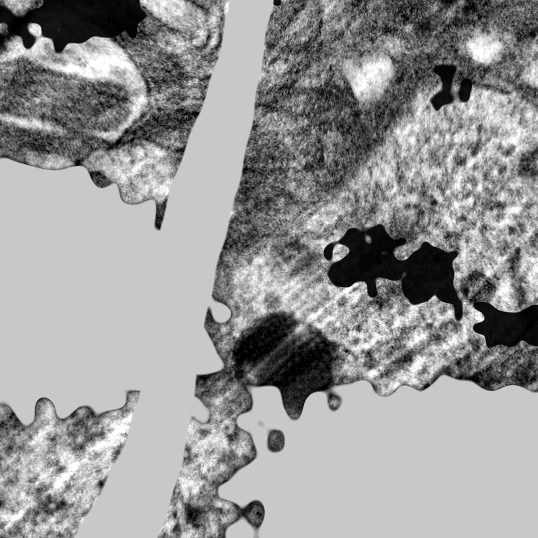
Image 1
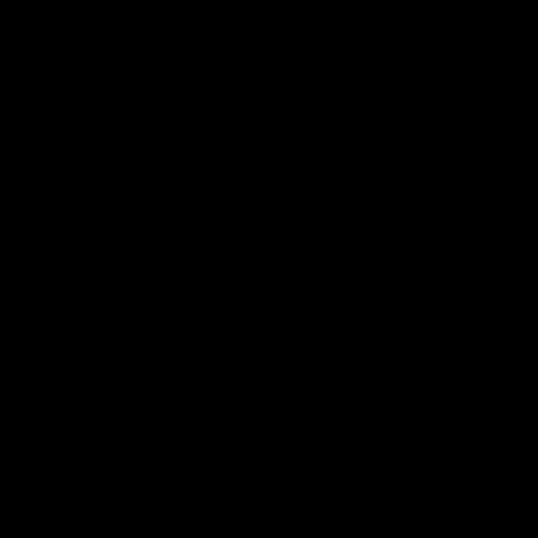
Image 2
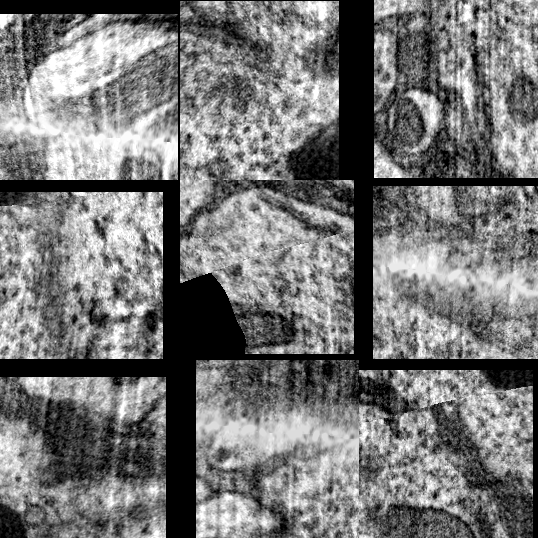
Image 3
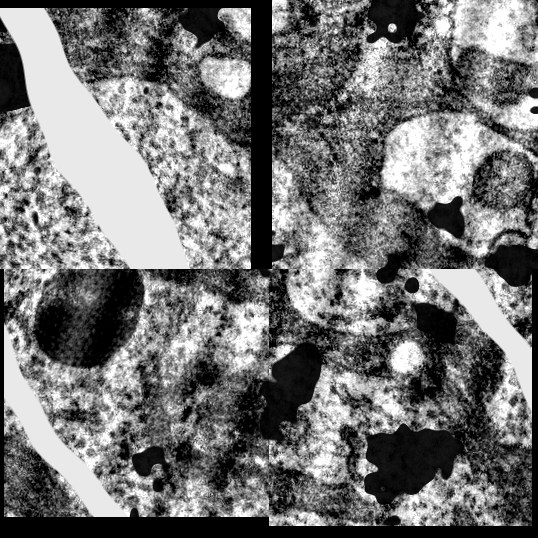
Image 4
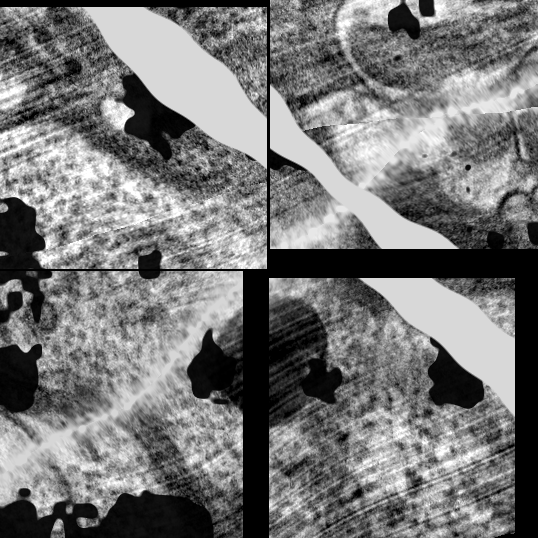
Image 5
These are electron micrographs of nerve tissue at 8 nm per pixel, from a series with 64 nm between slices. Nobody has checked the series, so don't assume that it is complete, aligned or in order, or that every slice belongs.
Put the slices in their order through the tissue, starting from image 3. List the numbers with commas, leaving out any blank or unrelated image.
3, 1, 5, 4

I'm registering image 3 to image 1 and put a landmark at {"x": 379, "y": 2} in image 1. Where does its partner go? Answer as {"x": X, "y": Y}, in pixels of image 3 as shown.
{"x": 390, "y": 198}

